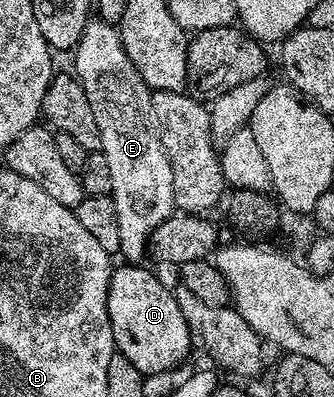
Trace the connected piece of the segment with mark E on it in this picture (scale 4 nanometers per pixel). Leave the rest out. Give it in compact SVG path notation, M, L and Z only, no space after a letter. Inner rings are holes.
M101 21L89 22L74 48L75 55L74 75L85 89L101 133L100 151L108 166L110 194L118 213L119 254L125 255L129 264L136 265L143 260L140 259L143 255L149 254L154 229L177 210L170 157L154 121L153 90L142 81L138 69L134 69L134 61L126 57L115 26Z

